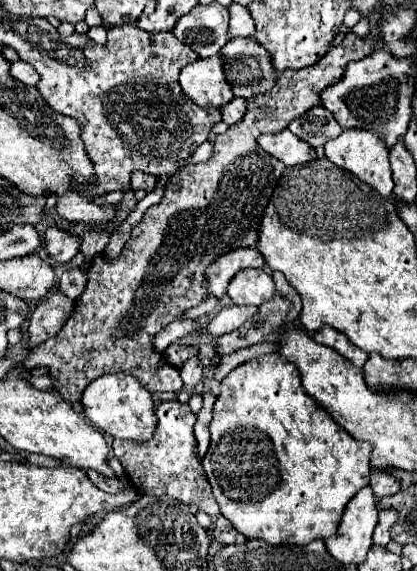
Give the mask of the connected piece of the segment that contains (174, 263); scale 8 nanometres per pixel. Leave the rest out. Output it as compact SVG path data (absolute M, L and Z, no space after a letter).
M348 33L346 39L330 49L322 61L318 61L314 67L306 67L302 71L284 71L276 85L256 95L246 105L246 115L228 127L226 133L216 137L216 147L212 159L206 163L188 163L186 167L178 169L164 187L164 197L152 205L138 227L132 229L132 239L126 243L122 253L116 259L102 259L102 255L96 255L88 267L88 285L80 299L76 301L76 309L66 321L66 325L60 329L60 333L54 339L48 339L46 343L40 343L34 347L22 367L26 371L32 371L36 367L48 367L50 375L56 381L56 391L66 399L68 403L76 403L82 399L84 389L98 377L106 373L126 373L134 375L150 393L156 391L180 391L184 387L180 371L174 365L166 363L166 357L154 349L154 337L174 319L182 319L182 315L200 305L206 297L206 267L220 259L224 253L238 249L238 247L256 247L260 237L260 225L264 211L268 207L268 201L272 197L272 191L282 177L284 165L274 159L272 155L266 155L256 143L260 133L278 133L290 125L292 119L302 115L304 111L310 111L318 105L322 105L320 93L330 87L332 83L338 83L346 73L346 63L352 59L362 59L370 55L376 45L380 45L380 39L376 39L372 33L366 37L360 37L356 33Z

